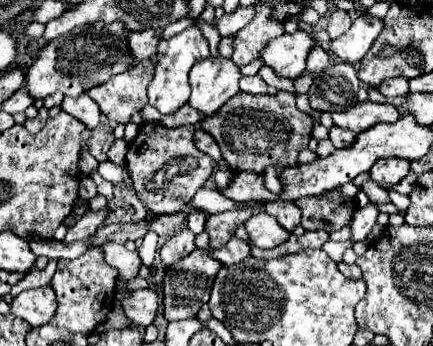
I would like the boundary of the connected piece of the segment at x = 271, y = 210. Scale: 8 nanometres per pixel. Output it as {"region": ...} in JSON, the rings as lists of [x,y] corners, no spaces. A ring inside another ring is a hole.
{"region":[[[269,201],[265,205],[265,211],[269,215],[273,215],[279,221],[279,225],[287,231],[293,231],[301,221],[301,211],[291,201]]]}

